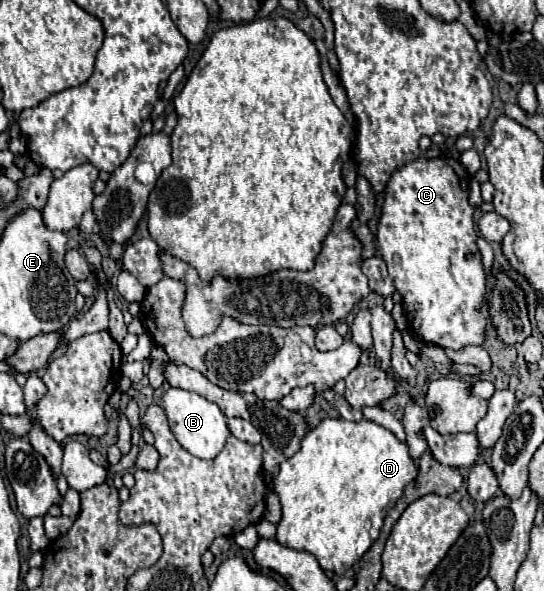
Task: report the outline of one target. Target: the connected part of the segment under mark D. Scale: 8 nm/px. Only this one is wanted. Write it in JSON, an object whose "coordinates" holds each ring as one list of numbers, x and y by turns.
{"coordinates":[[325,418,307,432,301,442,301,450,283,462,281,472,273,478,273,492,281,500,283,518,277,524,277,542,311,552,323,570,345,574,377,540,383,526,383,518,389,506,401,498,405,486,419,474,417,462,409,454,407,442,395,438,395,434,371,420,347,422,343,418]]}

